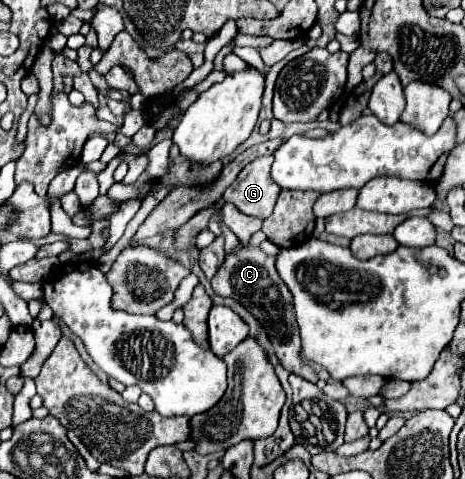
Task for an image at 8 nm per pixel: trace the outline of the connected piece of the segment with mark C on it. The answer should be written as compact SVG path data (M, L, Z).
M244 246L236 254L228 254L218 274L212 280L212 288L218 296L228 296L238 300L260 322L260 326L266 330L270 338L276 358L288 372L296 376L304 376L308 382L314 382L314 384L318 382L316 372L310 366L302 364L298 356L300 334L298 334L298 324L292 310L292 294L286 288L286 284L280 280L274 268L274 256L266 256L260 248L252 248L252 246Z

